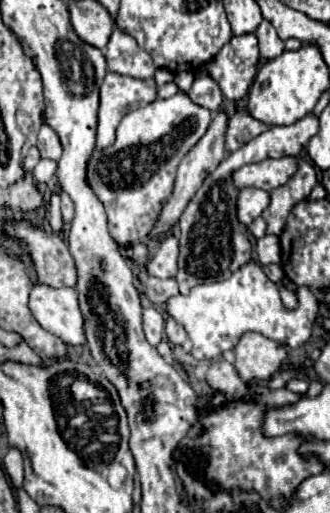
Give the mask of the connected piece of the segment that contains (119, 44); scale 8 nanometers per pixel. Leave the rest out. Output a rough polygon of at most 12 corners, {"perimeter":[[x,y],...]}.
{"perimeter":[[115,29],[107,69],[151,79],[157,67],[137,41]]}

